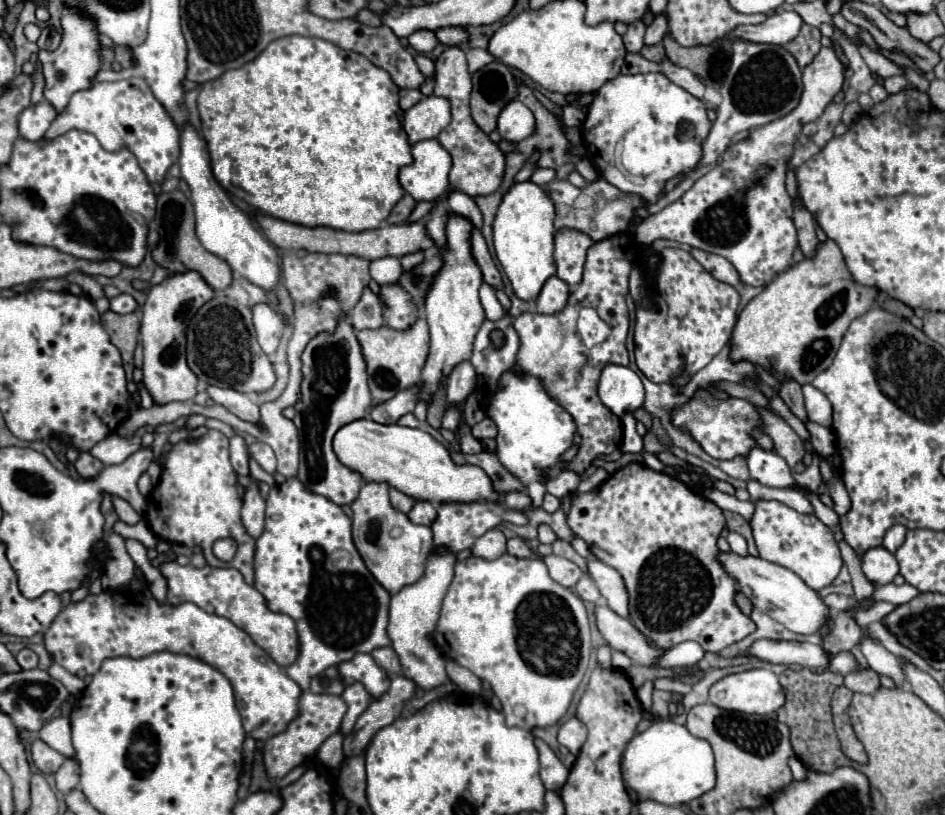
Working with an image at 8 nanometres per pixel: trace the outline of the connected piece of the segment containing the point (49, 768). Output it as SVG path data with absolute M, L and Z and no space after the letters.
M34 741L32 743L32 761L42 773L56 773L60 765L64 763L64 755L48 747L44 741Z

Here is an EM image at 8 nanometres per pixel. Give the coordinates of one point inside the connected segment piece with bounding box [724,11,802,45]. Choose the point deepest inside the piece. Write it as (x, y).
(778, 29)

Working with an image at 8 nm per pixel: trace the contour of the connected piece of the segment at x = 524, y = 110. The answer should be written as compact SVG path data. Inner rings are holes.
M518 99L508 103L498 117L498 133L504 141L518 143L536 133L534 113Z

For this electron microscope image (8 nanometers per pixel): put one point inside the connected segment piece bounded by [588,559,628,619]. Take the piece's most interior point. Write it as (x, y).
(609, 581)

